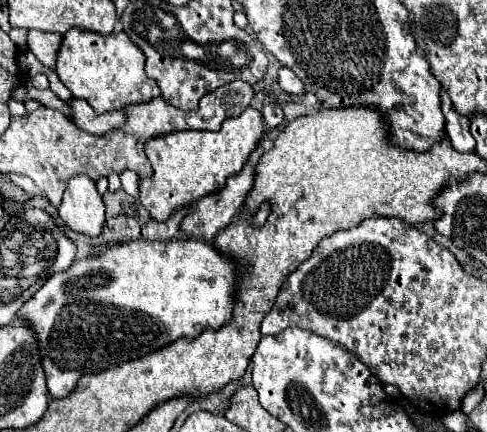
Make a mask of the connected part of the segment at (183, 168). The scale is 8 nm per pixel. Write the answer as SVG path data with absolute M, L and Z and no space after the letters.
M248 106L238 118L228 118L218 132L186 130L162 138L152 138L146 144L146 156L154 168L154 178L140 180L140 202L156 222L166 222L172 212L196 202L202 196L216 194L226 186L226 180L238 174L250 154L268 136L268 126L260 110Z

